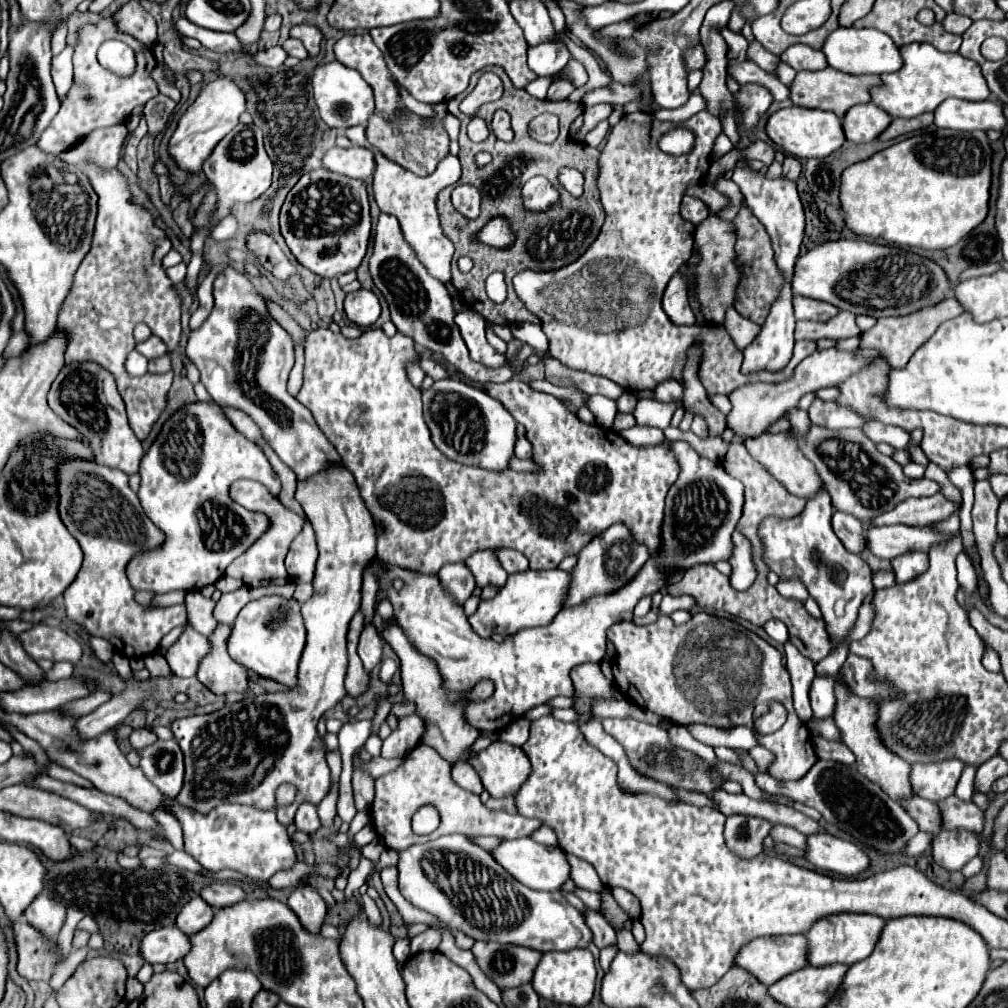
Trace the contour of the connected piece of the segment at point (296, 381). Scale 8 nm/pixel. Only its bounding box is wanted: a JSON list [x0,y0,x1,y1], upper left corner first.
[287,343,304,397]

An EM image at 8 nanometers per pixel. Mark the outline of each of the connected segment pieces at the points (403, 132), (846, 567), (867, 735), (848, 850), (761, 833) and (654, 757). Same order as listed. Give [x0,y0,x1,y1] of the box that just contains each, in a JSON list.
[[366,105,448,175],[758,487,874,641],[834,677,916,801],[804,833,868,877],[724,815,772,857],[602,719,728,795]]

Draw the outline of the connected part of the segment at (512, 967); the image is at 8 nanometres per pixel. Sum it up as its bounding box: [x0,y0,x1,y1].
[472,943,542,991]

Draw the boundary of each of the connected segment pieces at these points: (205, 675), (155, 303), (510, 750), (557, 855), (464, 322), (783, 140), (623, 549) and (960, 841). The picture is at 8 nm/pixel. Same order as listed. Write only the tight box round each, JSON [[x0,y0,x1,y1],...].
[[198,625,248,695],[58,165,180,441],[470,741,532,799],[492,837,570,891],[454,309,508,367],[766,105,846,159],[564,525,648,609],[932,831,980,871]]

